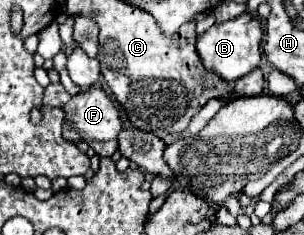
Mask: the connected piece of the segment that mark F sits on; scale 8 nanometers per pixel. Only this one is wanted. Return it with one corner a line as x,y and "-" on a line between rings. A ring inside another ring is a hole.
97,87
85,89
85,91
77,93
75,97
71,97
71,101
65,103
61,109
65,111
65,121
69,121
73,125
73,129
79,133
79,137
89,147
93,147
97,155
111,157
117,151
117,135
123,127
122,108
103,89
97,89

